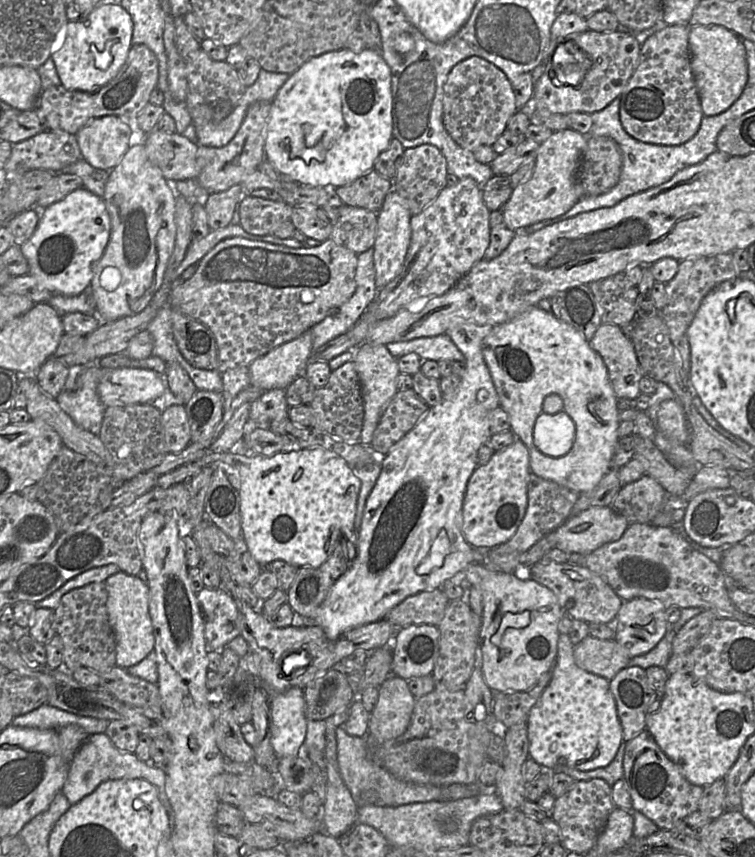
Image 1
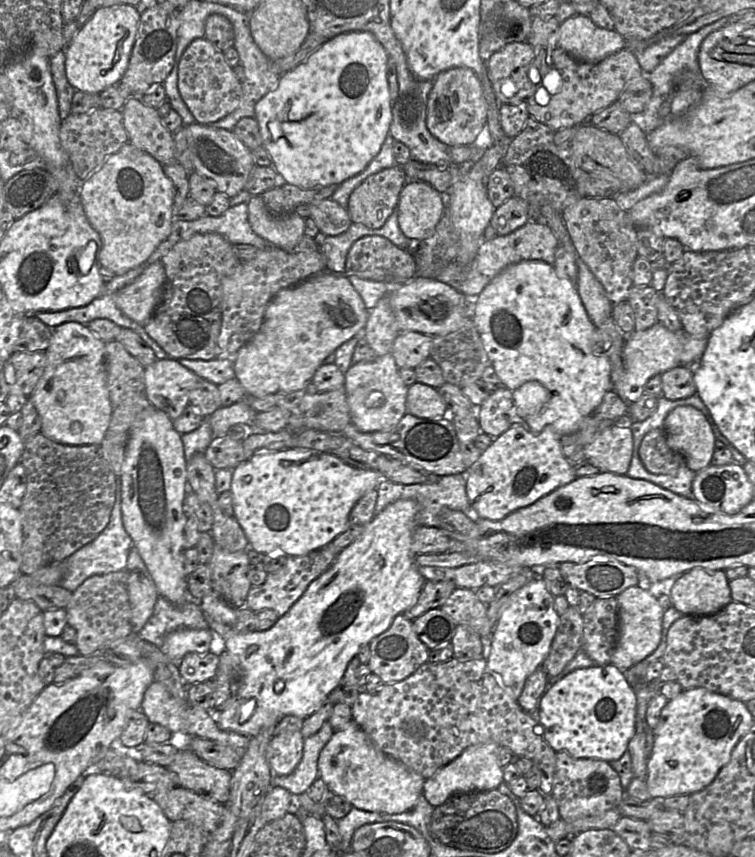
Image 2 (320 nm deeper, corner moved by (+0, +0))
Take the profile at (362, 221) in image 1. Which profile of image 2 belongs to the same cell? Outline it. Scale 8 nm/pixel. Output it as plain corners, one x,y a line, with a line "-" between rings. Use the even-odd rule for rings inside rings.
331,198
323,199
319,201
315,201
313,203
308,204
310,218
312,218
319,231
326,236
336,236
344,233
352,224
350,215
347,209

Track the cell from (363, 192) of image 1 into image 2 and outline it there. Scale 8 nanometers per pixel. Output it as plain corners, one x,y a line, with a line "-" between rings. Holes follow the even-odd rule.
402,166
387,168
367,177
348,199
346,209
352,223
370,229
382,227
397,206
406,182

